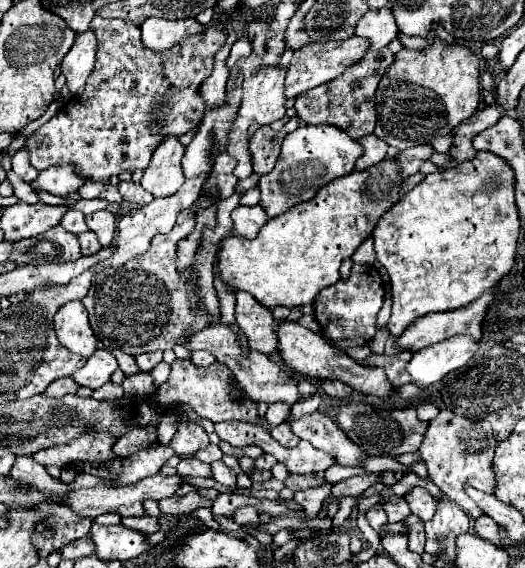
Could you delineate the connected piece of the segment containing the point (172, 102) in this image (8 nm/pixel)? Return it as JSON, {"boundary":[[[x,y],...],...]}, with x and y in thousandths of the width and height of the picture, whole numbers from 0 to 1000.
{"boundary":[[[179,28],[171,49],[183,70],[190,63],[190,85],[183,85],[183,113],[164,144],[168,155],[126,180],[95,215],[65,229],[46,261],[57,268],[65,296],[145,289],[156,310],[206,320],[213,306],[274,299],[312,243],[343,243],[385,215],[389,176],[381,173],[381,148],[404,130],[408,95],[430,74],[430,56],[404,46],[316,92],[293,92],[270,77],[267,49],[251,39]]]}

